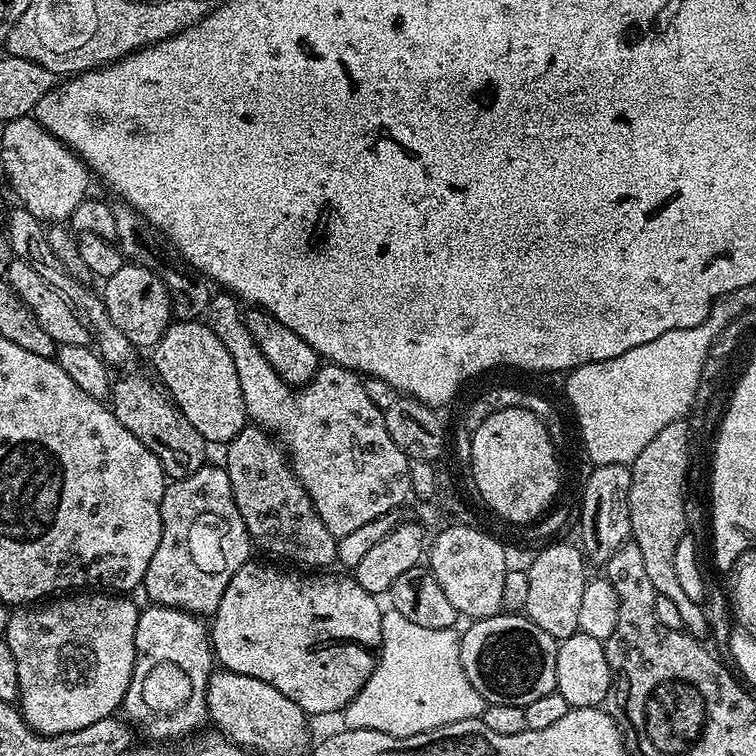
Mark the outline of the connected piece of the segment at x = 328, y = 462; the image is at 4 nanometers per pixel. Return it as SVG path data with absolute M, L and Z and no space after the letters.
M223 290L217 291L215 295L213 295L212 298L212 306L211 306L211 312L210 312L210 327L214 330L214 334L218 334L218 340L222 342L222 346L226 346L226 350L230 354L230 359L234 362L234 370L236 373L238 373L238 383L242 385L242 398L246 402L246 410L248 411L248 419L251 421L251 423L254 425L261 424L263 431L265 433L271 434L279 443L282 445L290 463L292 466L293 472L296 473L296 476L300 481L302 482L302 486L304 489L308 491L310 494L310 498L314 502L314 506L318 510L318 514L322 518L322 522L326 522L326 526L330 530L330 534L334 534L337 538L341 536L345 536L346 534L354 534L354 530L358 530L358 526L366 526L366 522L374 522L374 518L382 518L383 516L387 516L389 514L395 513L397 510L396 507L399 506L400 503L403 502L404 499L409 499L412 487L410 486L410 466L408 465L410 457L405 454L403 448L399 448L396 443L394 442L394 438L390 438L390 430L386 430L386 422L384 421L384 414L381 412L380 408L378 406L374 406L374 402L370 402L370 397L366 394L366 386L364 385L364 380L361 379L357 373L354 373L349 370L349 368L343 368L340 364L333 364L331 362L325 363L317 372L314 373L311 380L308 381L307 384L302 384L299 386L293 386L291 384L287 384L285 382L284 378L282 376L279 376L279 374L274 370L274 366L270 366L270 362L266 358L266 354L262 354L262 350L257 346L257 344L254 342L254 334L250 334L250 330L246 326L246 322L244 321L244 312L242 311L242 304L237 297L233 296L232 293L226 292Z

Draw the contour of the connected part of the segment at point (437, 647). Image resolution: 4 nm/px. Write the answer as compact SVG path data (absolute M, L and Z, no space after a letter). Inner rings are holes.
M388 610L383 613L378 659L361 692L342 712L349 728L378 730L391 736L409 736L463 720L483 717L486 701L466 678L455 627L426 630L410 618Z

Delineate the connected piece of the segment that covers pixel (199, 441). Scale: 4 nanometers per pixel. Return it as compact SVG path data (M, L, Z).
M132 371L117 375L120 377L117 380L115 377L110 388L110 407L118 422L122 422L122 426L126 426L126 430L130 430L130 434L134 434L134 438L138 438L142 446L146 446L146 450L150 450L150 454L158 458L169 481L181 480L194 474L204 467L204 455L210 451L209 445L202 438L202 434L198 434L194 426L190 426L186 414L182 414L172 403L172 397L159 379Z

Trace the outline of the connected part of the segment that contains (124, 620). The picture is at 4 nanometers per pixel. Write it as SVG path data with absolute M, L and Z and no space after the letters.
M68 594L39 606L17 607L9 615L6 642L18 666L18 707L24 721L36 732L57 736L82 730L113 715L123 705L136 661L136 631L141 613L135 602L128 599L132 598L124 594Z

